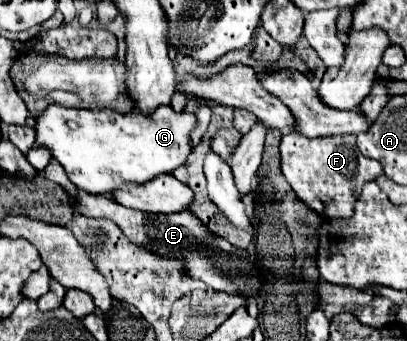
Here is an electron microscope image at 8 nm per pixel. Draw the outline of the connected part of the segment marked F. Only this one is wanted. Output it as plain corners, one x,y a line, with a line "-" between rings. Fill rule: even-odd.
297,132
283,134
281,144
281,170
291,184
297,198
315,210
323,218
351,218
353,206
361,194
365,182
377,180
383,174
383,166
377,160
359,154
355,136
325,136
325,138
303,138

